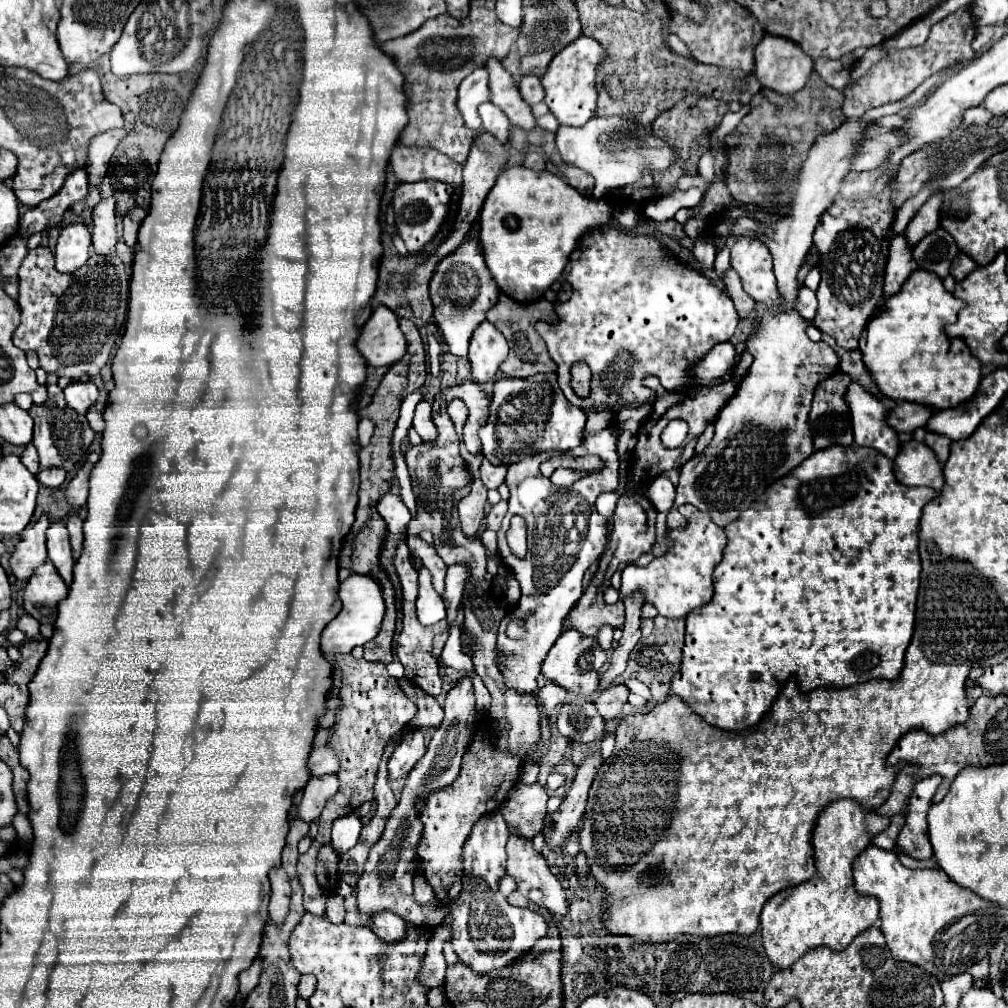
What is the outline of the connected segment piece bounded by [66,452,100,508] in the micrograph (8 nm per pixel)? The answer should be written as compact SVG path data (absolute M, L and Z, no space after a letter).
M92 452L86 460L86 464L76 472L76 476L70 480L68 488L66 488L66 500L70 502L70 506L74 508L84 508L86 500L88 500L88 480L90 480L90 472L94 468L94 464L100 460L98 452Z

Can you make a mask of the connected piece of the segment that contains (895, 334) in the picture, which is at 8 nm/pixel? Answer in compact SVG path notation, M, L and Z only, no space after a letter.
M916 270L914 274L910 274L910 278L902 284L900 292L884 300L884 306L868 322L864 330L864 338L860 340L860 352L864 356L864 362L884 396L894 400L910 400L910 402L926 404L932 406L934 410L958 406L974 396L974 390L978 390L982 380L980 362L978 358L972 356L964 338L946 336L946 326L956 322L958 312L964 306L966 302L956 298L952 292L948 292L942 284L942 278L938 278L934 272L928 270Z

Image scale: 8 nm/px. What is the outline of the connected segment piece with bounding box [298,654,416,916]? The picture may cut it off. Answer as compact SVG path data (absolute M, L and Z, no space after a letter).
M344 654L334 658L334 666L342 672L342 688L340 688L342 708L338 708L336 724L332 726L332 736L326 746L332 748L340 758L340 770L336 772L336 776L340 778L340 790L326 802L324 812L318 820L318 836L314 838L310 850L298 856L298 880L304 890L304 908L316 916L326 914L326 898L328 898L326 892L318 886L314 874L318 850L322 844L330 842L330 828L336 818L352 814L366 800L374 800L372 788L384 746L416 714L414 702L406 698L406 694L400 690L398 680L386 672L386 666L382 662L368 662L364 658L356 660L350 654Z

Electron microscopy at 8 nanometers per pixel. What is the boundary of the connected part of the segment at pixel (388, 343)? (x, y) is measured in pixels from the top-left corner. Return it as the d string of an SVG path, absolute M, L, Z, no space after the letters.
M378 306L374 308L372 316L368 318L366 326L360 328L360 334L358 334L358 352L366 358L366 364L368 366L390 366L394 362L398 362L398 358L402 358L402 354L406 354L406 340L398 328L398 316L388 310L386 306Z

